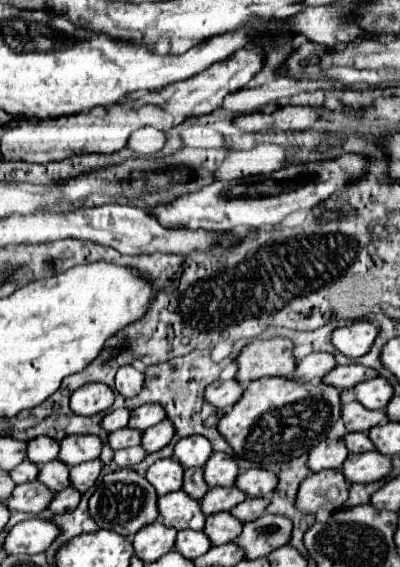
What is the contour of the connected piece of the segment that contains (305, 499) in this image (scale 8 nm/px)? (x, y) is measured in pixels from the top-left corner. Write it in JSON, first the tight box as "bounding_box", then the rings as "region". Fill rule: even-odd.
{"bounding_box":[296,471,348,513],"region":[[[320,471],[308,475],[298,489],[296,507],[302,513],[318,513],[320,509],[336,511],[344,505],[348,495],[348,483],[340,471]]]}

